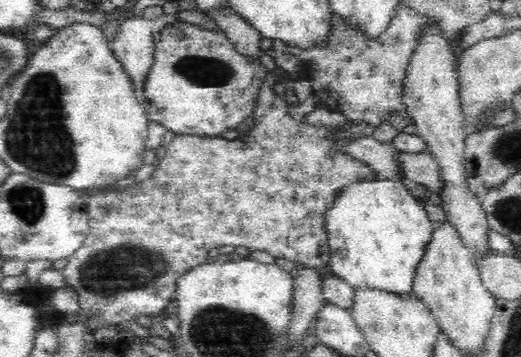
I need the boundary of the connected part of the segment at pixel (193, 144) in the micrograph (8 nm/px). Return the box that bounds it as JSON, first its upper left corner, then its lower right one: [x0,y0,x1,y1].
[61,84,378,325]

